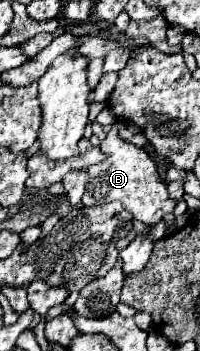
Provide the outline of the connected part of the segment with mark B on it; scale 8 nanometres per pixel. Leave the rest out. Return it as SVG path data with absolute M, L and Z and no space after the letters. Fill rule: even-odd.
M113 123L111 131L107 133L105 141L101 143L101 149L109 155L105 161L89 167L89 181L87 189L83 193L83 205L103 205L109 201L121 201L123 207L141 223L145 225L157 225L163 215L173 213L177 201L173 201L167 193L167 185L161 181L155 163L145 153L145 149L139 149L119 137L117 125Z

